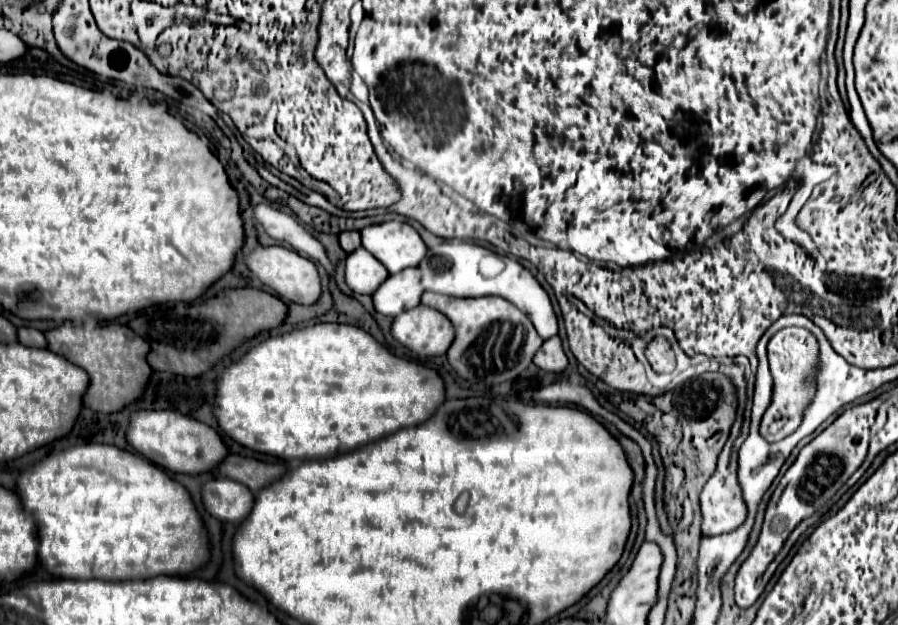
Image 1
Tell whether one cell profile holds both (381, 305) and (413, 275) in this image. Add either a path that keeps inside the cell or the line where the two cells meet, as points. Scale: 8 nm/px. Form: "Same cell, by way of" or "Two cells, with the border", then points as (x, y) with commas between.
Same cell, by way of (395, 288)

